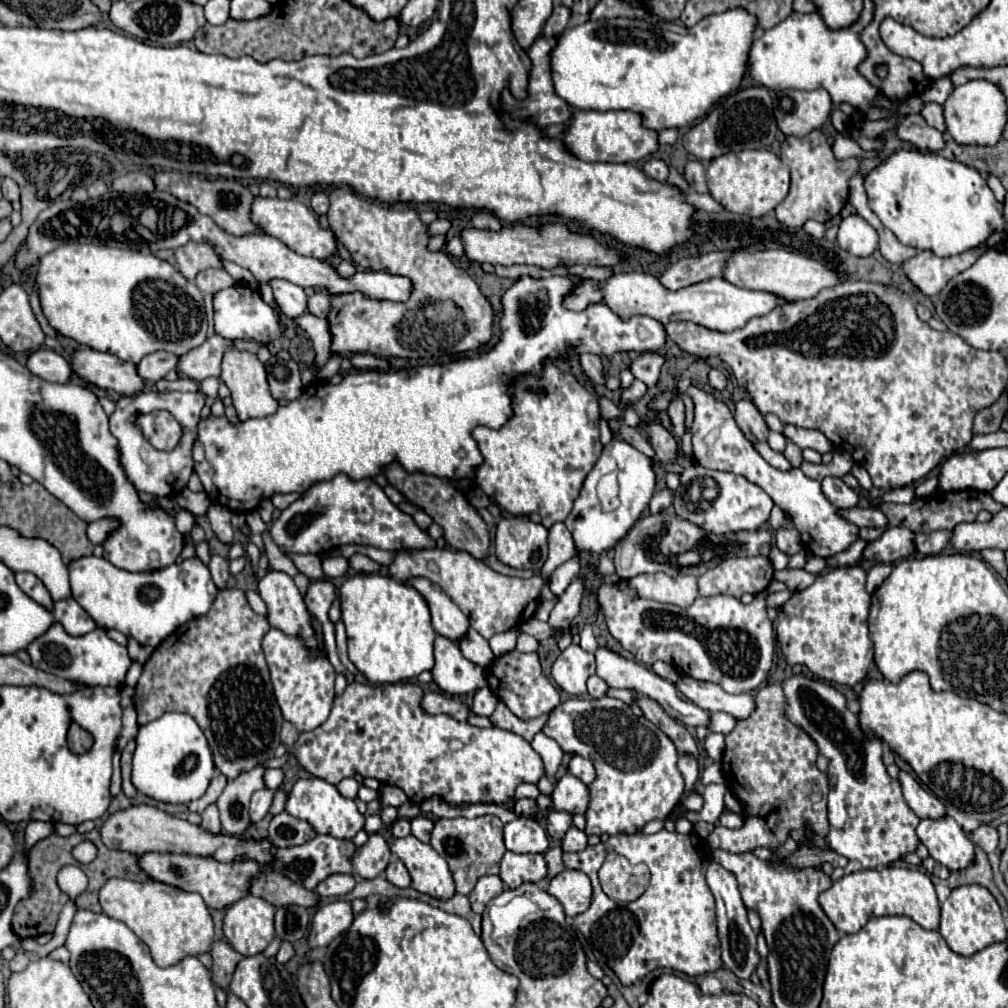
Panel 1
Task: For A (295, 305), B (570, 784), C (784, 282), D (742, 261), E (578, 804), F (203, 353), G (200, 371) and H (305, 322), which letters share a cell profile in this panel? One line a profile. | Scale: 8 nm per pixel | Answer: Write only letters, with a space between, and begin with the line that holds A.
A
B E
C D
F G
H

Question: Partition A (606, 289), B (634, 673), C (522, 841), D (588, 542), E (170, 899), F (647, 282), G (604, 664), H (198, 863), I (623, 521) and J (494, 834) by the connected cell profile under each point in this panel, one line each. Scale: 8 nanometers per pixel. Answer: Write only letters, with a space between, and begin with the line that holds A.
A F
B G
C
D I
E
H
J

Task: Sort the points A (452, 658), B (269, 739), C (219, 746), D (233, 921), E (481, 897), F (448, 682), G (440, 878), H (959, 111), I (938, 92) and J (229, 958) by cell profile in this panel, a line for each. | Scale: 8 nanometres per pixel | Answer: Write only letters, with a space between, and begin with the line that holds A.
A F
B C
D
E
G
H
I
J

